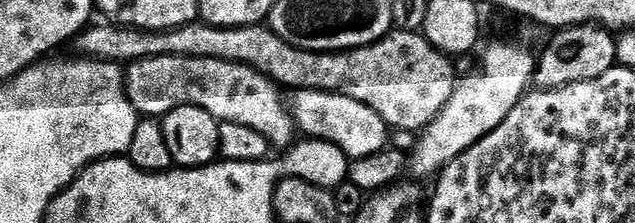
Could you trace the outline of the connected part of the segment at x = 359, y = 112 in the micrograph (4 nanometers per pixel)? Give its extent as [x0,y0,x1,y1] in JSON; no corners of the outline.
[289,87,391,161]

